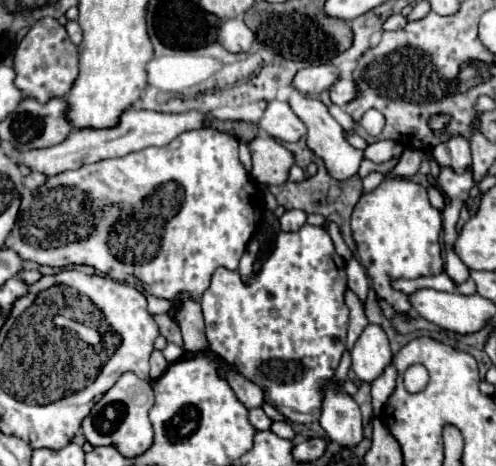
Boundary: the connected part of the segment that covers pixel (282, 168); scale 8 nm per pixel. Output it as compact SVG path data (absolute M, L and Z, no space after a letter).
M264 134L264 138L254 138L248 144L252 152L252 178L262 184L284 184L288 180L290 168L296 164L294 154L280 144L276 138Z

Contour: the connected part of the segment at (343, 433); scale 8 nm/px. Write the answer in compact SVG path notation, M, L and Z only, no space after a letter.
M330 386L322 400L320 426L328 438L342 448L354 448L364 440L358 404L344 392Z

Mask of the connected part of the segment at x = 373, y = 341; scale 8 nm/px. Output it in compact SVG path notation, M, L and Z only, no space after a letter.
M368 324L352 350L352 370L360 382L372 384L380 372L392 362L392 352L384 330L376 324Z

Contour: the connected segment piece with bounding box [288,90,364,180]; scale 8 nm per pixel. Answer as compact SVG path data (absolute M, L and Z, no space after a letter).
M296 90L290 92L290 100L288 102L290 102L292 110L296 112L296 116L306 124L306 128L308 128L308 146L310 146L310 150L316 156L320 156L326 162L328 174L334 176L336 180L346 180L346 178L354 176L358 172L358 168L360 168L360 162L364 158L364 152L352 148L346 142L346 138L342 134L342 126L330 116L328 108L320 100L310 98L310 96L304 96L304 94L296 92Z

